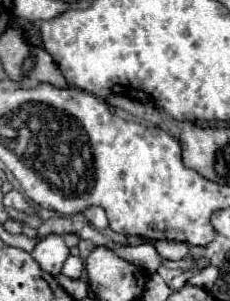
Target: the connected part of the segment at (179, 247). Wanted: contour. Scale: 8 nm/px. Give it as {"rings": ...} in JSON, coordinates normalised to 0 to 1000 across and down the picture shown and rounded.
{"rings":[[[670,801],[678,841],[704,860],[739,860],[739,867],[774,867],[774,860],[826,860],[826,834],[817,814],[765,807],[765,801]]]}

